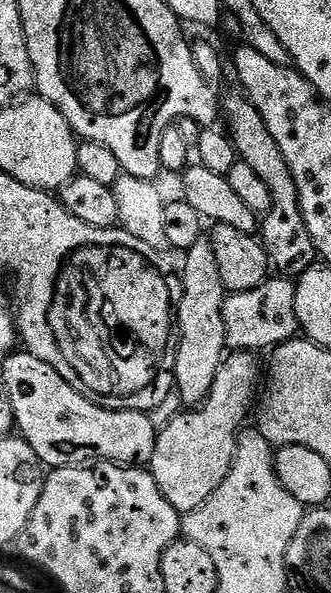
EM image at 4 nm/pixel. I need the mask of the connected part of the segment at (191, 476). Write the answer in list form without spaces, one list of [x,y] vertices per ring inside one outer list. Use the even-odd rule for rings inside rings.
[[[231,352],[217,368],[213,388],[204,402],[180,412],[168,426],[158,431],[155,451],[149,463],[165,500],[180,515],[193,512],[217,492],[229,468],[235,463],[237,439],[244,429],[247,413],[252,413],[261,390],[261,366],[254,353]]]

